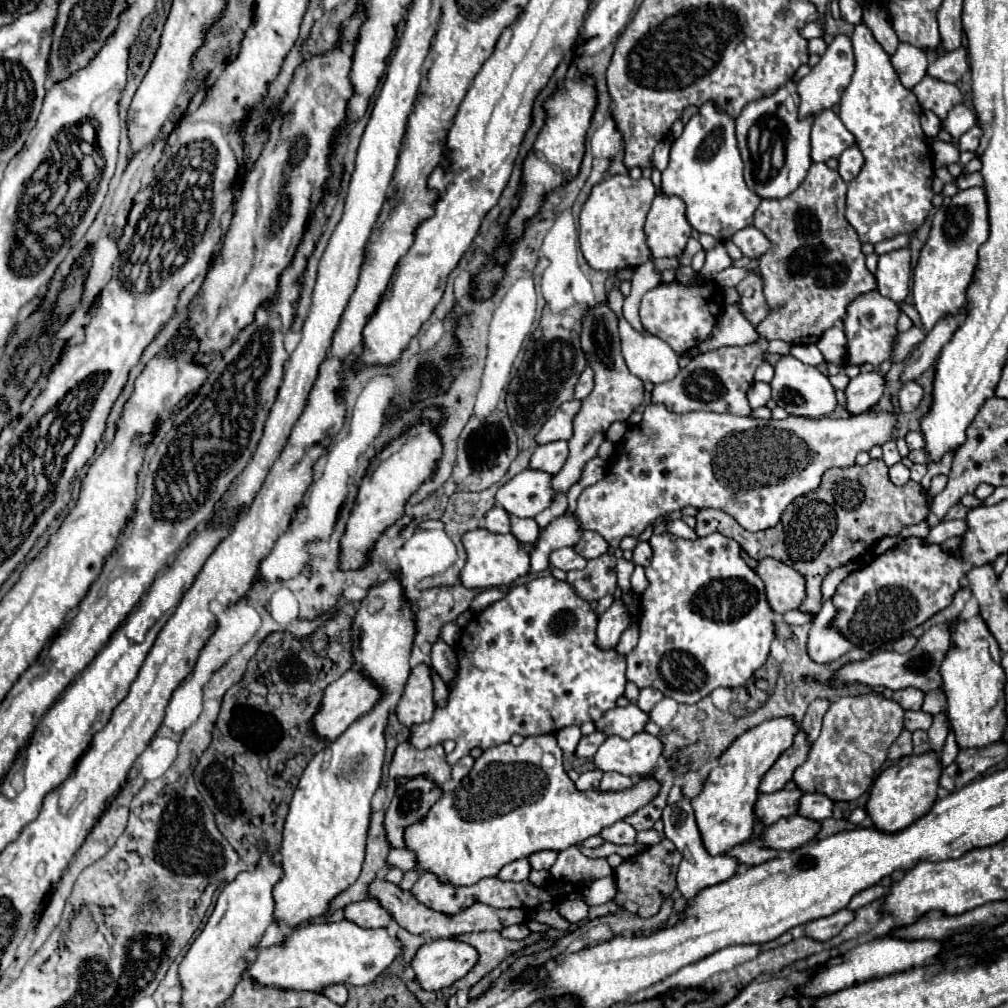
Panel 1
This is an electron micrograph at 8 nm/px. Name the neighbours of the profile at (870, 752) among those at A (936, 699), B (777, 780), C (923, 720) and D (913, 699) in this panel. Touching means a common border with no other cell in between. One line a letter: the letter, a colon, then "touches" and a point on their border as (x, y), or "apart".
A: apart
B: touches (803, 762)
C: touches (903, 720)
D: touches (898, 704)

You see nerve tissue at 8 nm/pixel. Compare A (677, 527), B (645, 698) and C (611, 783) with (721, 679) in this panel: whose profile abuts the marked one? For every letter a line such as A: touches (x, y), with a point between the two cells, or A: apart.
A: touches (677, 536)
B: touches (655, 689)
C: apart

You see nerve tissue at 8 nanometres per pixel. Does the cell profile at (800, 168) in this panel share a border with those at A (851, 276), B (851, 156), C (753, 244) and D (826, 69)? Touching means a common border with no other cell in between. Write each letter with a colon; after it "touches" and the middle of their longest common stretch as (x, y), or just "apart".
A: touches (794, 189)
B: apart
C: apart
D: touches (798, 103)

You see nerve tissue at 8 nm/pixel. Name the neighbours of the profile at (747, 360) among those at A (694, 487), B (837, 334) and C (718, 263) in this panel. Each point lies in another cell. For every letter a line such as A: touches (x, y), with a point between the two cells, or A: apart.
A: touches (697, 409)
B: apart
C: apart

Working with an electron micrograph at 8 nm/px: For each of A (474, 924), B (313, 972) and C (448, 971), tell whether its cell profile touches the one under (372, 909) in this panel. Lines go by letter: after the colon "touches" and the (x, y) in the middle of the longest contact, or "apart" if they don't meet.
A: touches (383, 906)
B: touches (363, 926)
C: apart

